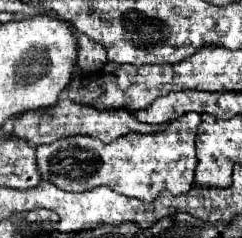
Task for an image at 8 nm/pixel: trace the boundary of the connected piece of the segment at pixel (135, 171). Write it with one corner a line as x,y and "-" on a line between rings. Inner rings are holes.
184,113
174,119
166,131
152,135
128,133
108,145
88,135
74,135
50,145
38,145
36,165
42,179
58,185
60,189
84,191
98,185
108,185
126,197
154,201
156,193
162,189
182,193
194,183
194,169
198,165
194,143
200,123
200,113

